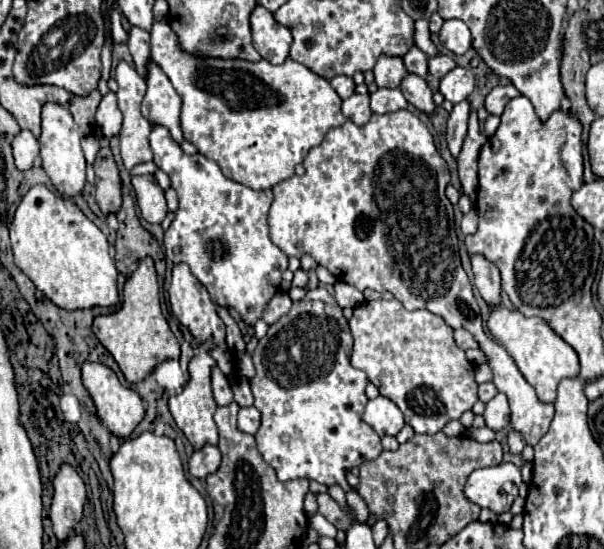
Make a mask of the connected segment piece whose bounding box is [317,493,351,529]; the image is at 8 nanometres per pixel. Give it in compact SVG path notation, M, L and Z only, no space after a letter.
M329 493L317 495L317 503L319 503L319 513L321 513L327 521L331 521L331 523L333 523L335 527L339 527L339 529L347 529L347 527L349 527L351 519L341 511L341 507L331 499Z

